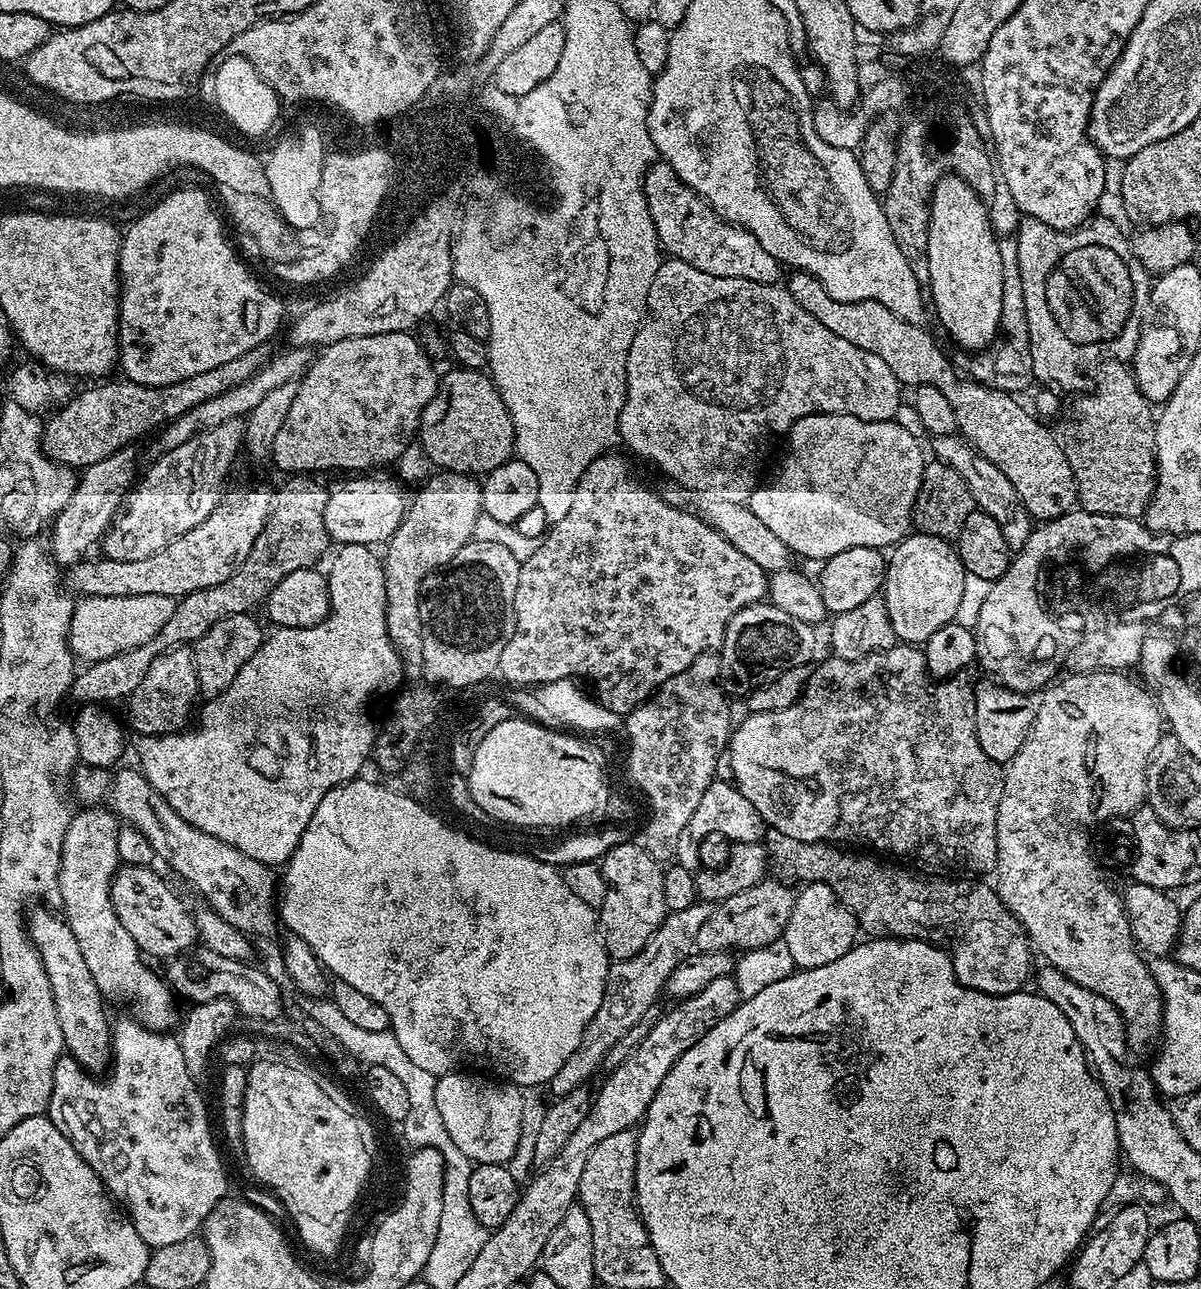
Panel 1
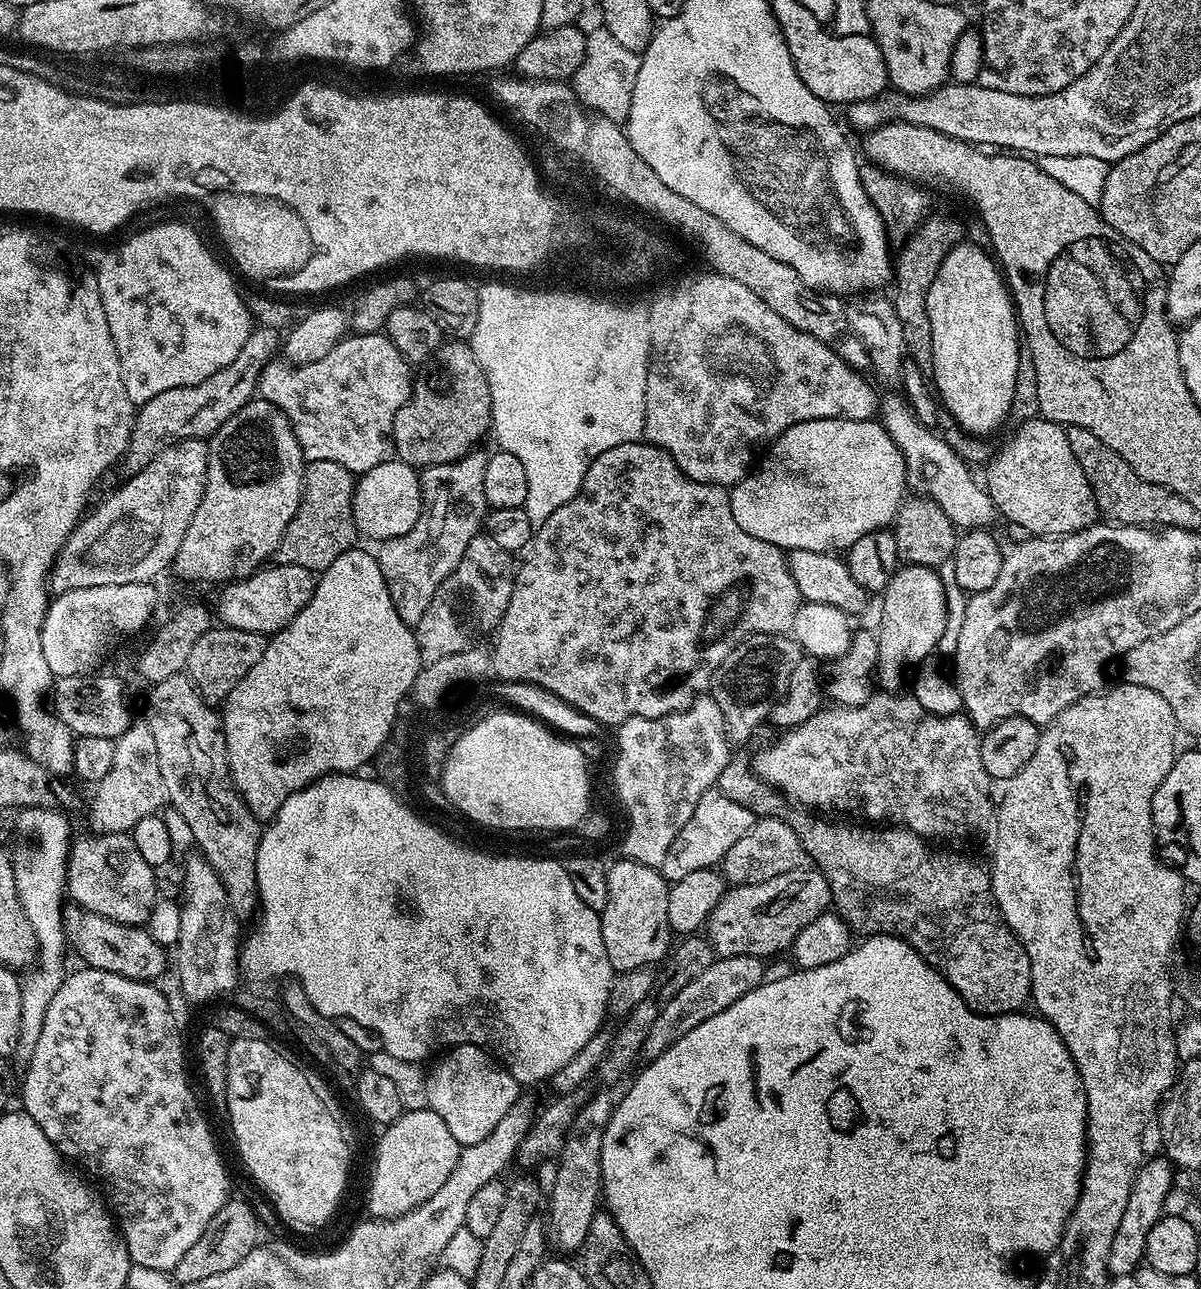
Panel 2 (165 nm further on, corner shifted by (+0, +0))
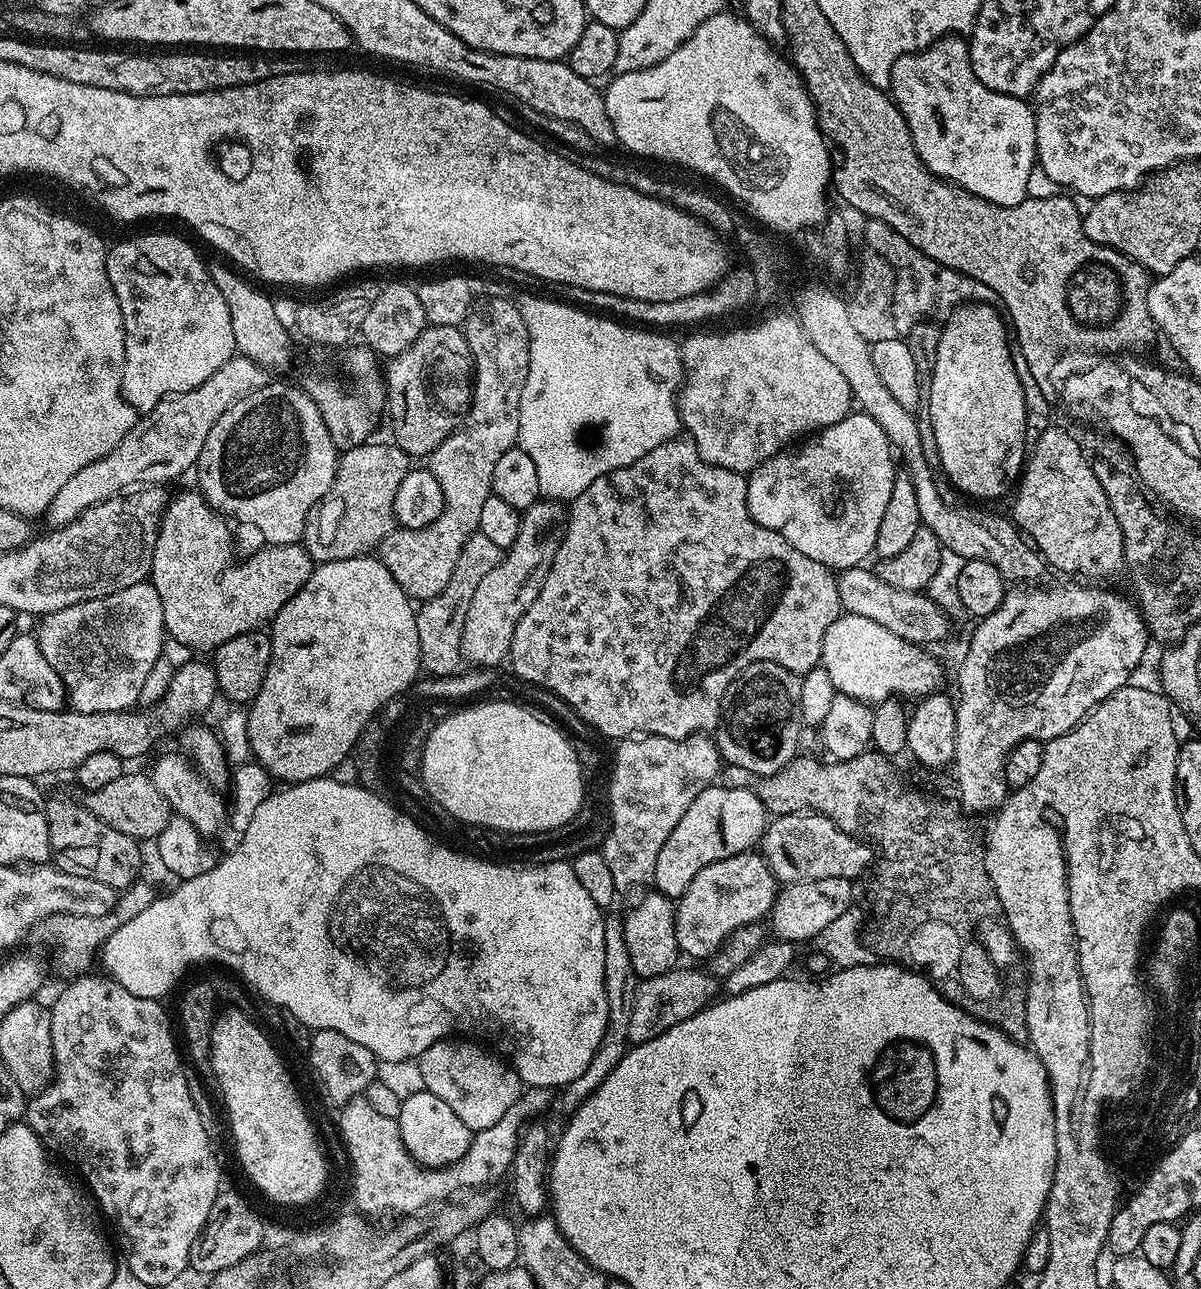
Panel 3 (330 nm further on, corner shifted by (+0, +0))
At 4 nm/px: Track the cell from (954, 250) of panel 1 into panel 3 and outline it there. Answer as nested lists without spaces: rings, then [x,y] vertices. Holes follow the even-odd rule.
[[[968,302],[957,307],[947,317],[948,325],[939,329],[937,365],[934,366],[930,387],[930,419],[933,422],[935,441],[938,442],[938,451],[941,454],[940,468],[946,480],[948,475],[947,483],[957,493],[976,502],[996,500],[1007,492],[1009,495],[1019,481],[1026,463],[1024,387],[1012,365],[1014,348],[1010,343],[1009,329],[1001,313],[999,311],[996,313],[990,305],[991,303],[988,302]]]

